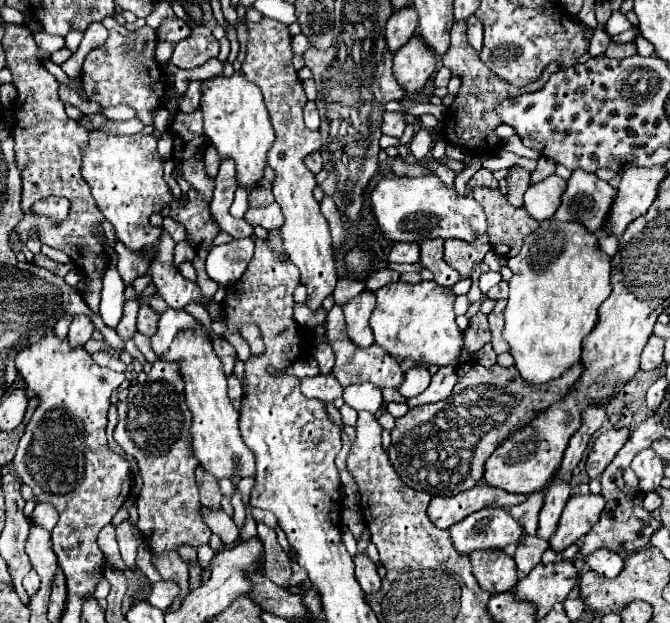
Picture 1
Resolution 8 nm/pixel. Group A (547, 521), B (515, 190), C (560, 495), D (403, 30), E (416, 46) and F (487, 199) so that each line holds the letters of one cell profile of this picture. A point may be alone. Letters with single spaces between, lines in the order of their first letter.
A C
B
D
E
F

